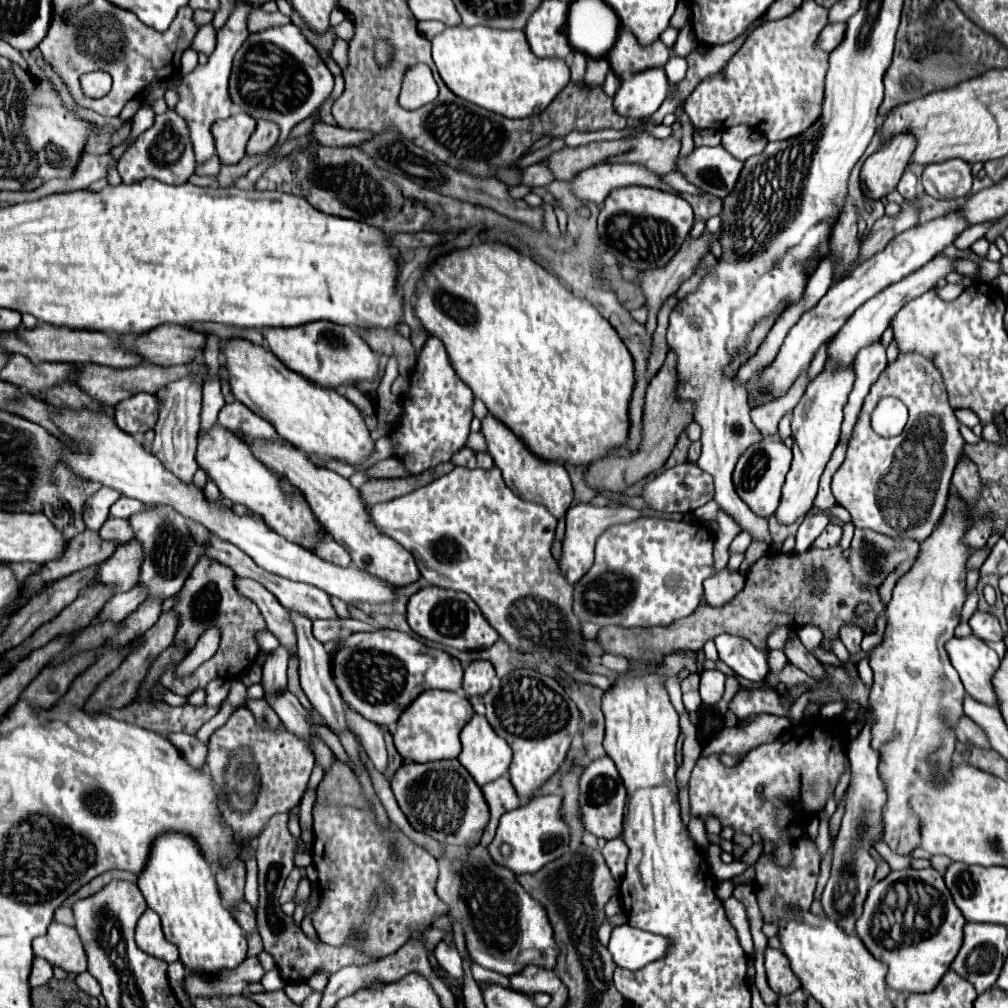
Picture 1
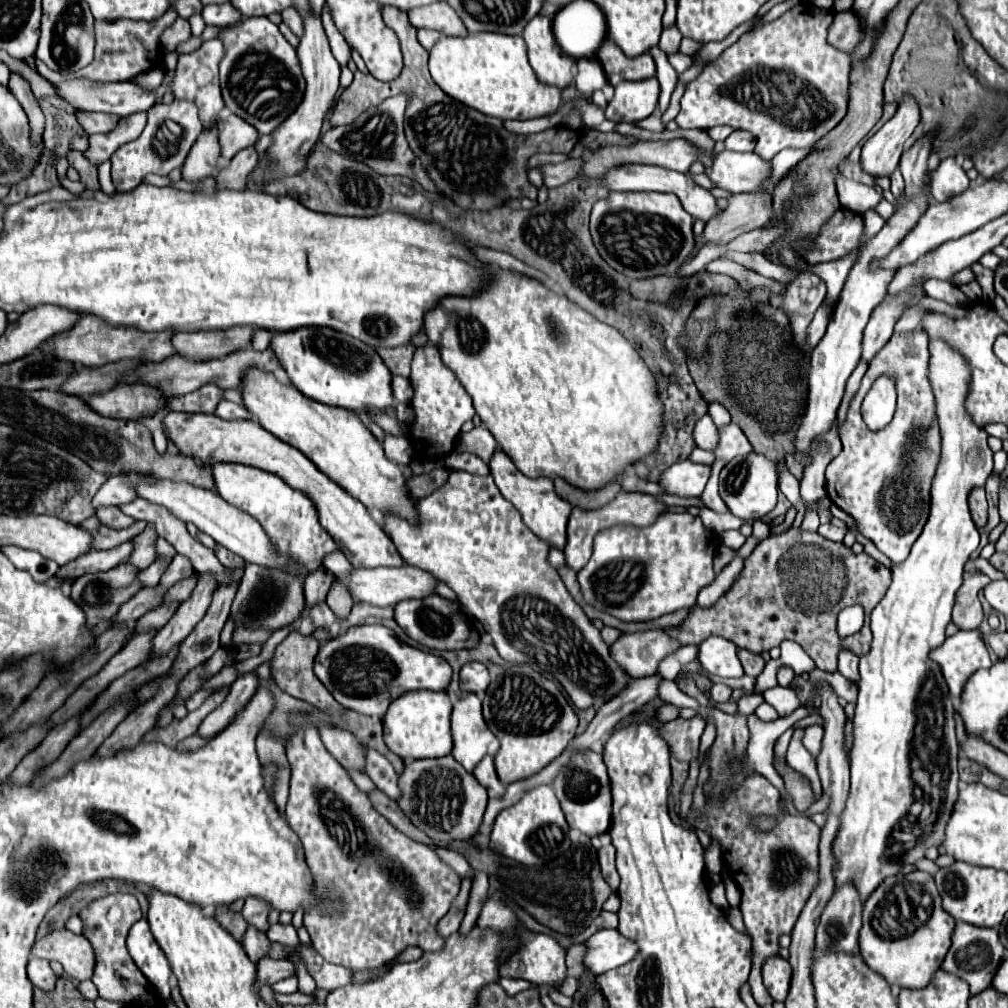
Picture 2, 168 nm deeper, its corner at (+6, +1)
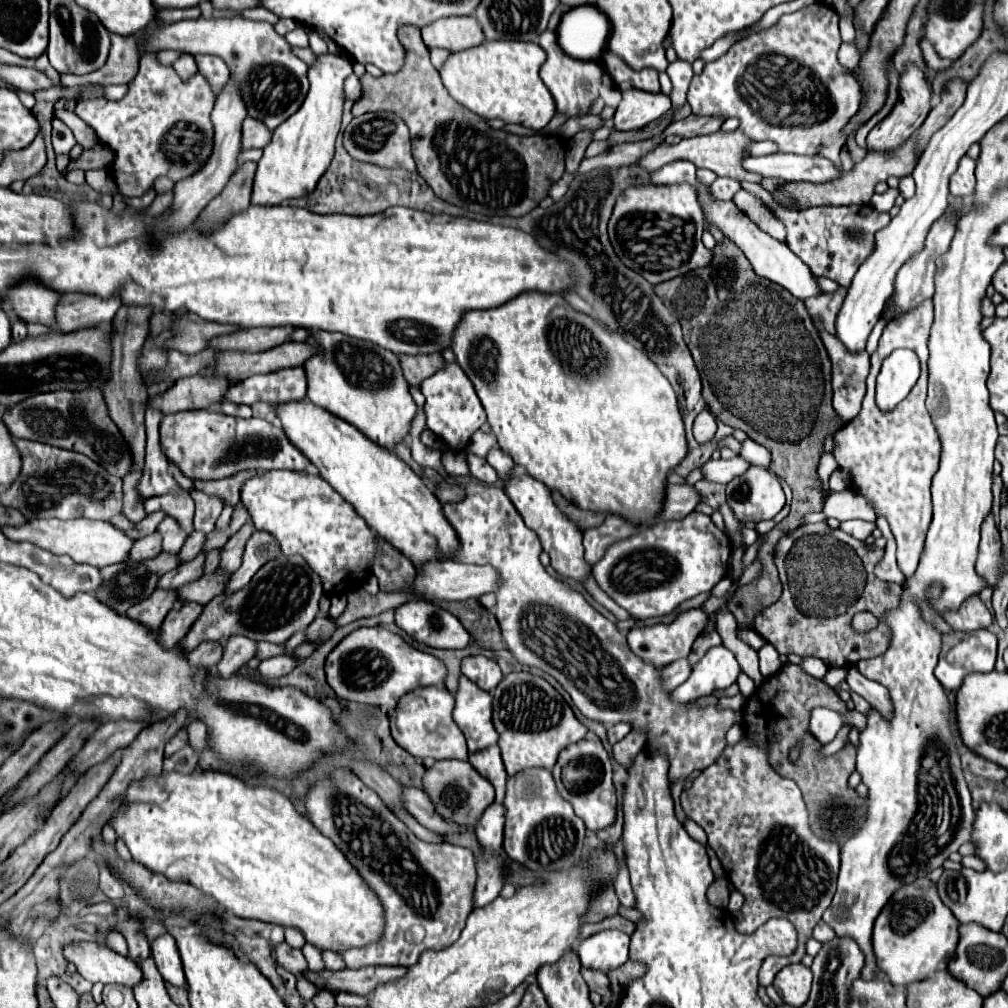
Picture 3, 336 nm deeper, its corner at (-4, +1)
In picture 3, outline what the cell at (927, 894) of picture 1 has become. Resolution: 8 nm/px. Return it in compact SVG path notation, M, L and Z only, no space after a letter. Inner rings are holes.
M924 877L902 885L874 923L872 943L880 971L884 971L894 985L910 985L946 969L950 953L956 953L958 947L958 925L954 913L940 901L934 881Z

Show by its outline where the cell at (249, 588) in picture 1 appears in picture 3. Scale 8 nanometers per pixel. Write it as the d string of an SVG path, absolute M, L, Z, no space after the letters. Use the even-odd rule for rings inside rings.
M168 493L168 495L160 495L160 497L150 497L144 501L144 509L146 513L154 513L154 511L164 511L168 517L176 519L180 523L180 527L186 531L186 535L190 535L194 531L192 527L192 515L194 515L194 501L190 497L190 493Z

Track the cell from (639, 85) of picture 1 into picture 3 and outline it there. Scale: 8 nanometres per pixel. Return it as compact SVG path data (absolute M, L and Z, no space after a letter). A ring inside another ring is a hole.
M640 89L622 91L622 101L614 113L618 131L636 131L656 121L670 109L670 97L664 93L644 93Z

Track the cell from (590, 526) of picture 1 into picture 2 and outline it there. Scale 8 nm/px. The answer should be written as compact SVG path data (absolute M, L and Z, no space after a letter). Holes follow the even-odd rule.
M620 491L614 501L610 501L608 505L600 507L600 509L594 509L594 511L582 511L582 509L572 509L572 515L570 515L570 521L568 521L568 545L564 549L564 555L566 555L566 563L570 569L574 571L580 571L590 555L592 555L592 541L596 537L598 531L604 531L608 527L614 527L614 525L634 525L634 527L646 527L646 525L652 525L662 513L666 513L666 507L656 501L654 495L648 495L648 493L628 493L628 491Z

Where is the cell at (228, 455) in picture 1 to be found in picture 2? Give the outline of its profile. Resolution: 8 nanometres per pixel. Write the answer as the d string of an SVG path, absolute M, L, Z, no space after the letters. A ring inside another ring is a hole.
M216 463L212 473L218 495L230 505L244 509L244 513L250 513L250 517L258 519L270 541L278 545L278 553L290 553L290 557L296 557L300 565L306 565L308 575L322 567L322 557L340 549L338 543L332 541L330 533L322 529L318 521L318 509L308 499L308 495L292 489L278 475L238 463Z

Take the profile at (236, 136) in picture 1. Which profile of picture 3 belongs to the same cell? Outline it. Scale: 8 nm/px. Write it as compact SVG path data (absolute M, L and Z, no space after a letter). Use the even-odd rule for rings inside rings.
M246 117L244 119L244 127L242 127L242 149L254 149L254 147L266 147L266 143L270 141L272 133L270 129L252 119L252 117Z

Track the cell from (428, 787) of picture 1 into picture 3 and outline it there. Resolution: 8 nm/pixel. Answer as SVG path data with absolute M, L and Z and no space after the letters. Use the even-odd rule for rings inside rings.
M436 761L424 773L424 791L434 803L438 815L468 829L476 829L486 807L494 803L492 783L480 777L480 773L476 773L468 761Z

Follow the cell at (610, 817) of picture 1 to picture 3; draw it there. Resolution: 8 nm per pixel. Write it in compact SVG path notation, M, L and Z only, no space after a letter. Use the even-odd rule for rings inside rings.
M588 731L584 739L562 749L558 763L552 769L558 793L572 803L576 815L586 823L590 831L606 829L616 819L616 789L612 785L612 761L602 741Z

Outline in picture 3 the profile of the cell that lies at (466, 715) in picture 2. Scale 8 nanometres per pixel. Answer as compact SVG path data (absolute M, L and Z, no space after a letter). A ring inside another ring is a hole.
M460 677L456 691L454 721L468 741L468 751L476 753L498 745L498 733L492 722L493 698L466 677Z

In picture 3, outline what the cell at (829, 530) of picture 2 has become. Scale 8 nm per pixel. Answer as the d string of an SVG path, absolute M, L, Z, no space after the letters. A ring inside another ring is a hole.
M854 519L854 521L842 521L842 523L840 523L840 529L842 529L844 533L850 533L852 537L856 537L856 539L860 539L860 541L864 541L864 539L872 533L874 527L876 527L874 523L860 521L860 519Z

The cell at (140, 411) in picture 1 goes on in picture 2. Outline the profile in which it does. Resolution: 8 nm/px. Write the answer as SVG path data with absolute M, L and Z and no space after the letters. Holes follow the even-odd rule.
M204 385L188 395L170 397L168 411L188 411L188 413L214 413L216 405L224 399L224 391L216 385Z

